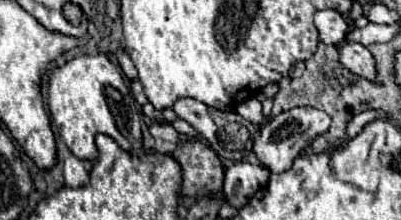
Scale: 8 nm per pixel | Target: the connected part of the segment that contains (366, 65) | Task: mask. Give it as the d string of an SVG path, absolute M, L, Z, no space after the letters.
M348 42L342 44L340 48L340 62L354 74L364 76L366 80L378 80L378 72L376 72L376 60L372 56L372 52L356 42Z

